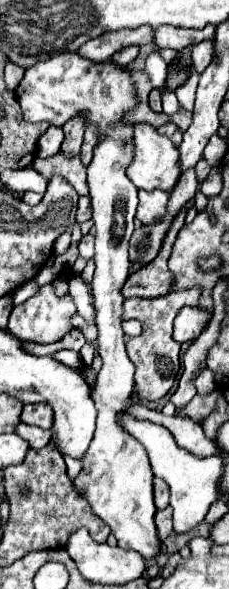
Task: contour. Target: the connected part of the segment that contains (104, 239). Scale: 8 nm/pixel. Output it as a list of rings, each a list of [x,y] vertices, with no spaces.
[[[58,53],[26,69],[22,83],[16,89],[24,119],[30,123],[48,121],[50,125],[64,127],[64,123],[76,115],[84,115],[88,125],[96,125],[100,141],[94,147],[94,159],[88,165],[88,187],[94,209],[94,227],[96,227],[96,273],[94,273],[94,303],[96,303],[96,325],[98,325],[98,345],[100,357],[104,361],[102,371],[98,373],[96,387],[92,389],[92,401],[98,409],[96,431],[88,451],[82,457],[82,471],[72,479],[72,485],[84,495],[92,507],[92,513],[98,515],[104,523],[110,525],[112,535],[118,539],[118,547],[132,549],[146,557],[146,561],[156,559],[160,553],[160,541],[156,537],[154,525],[154,495],[152,495],[152,469],[146,457],[146,449],[126,433],[120,425],[120,415],[124,415],[132,403],[134,393],[134,363],[130,361],[124,345],[122,331],[122,285],[126,283],[130,259],[128,259],[128,241],[134,231],[136,215],[136,187],[128,179],[126,169],[134,157],[134,123],[126,123],[124,115],[136,109],[138,97],[130,71],[108,63],[94,63],[82,59],[78,53]]]

